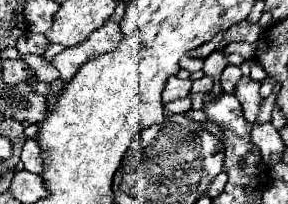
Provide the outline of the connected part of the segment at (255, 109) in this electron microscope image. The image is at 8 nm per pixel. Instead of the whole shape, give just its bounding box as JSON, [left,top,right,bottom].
[235,77,263,123]

